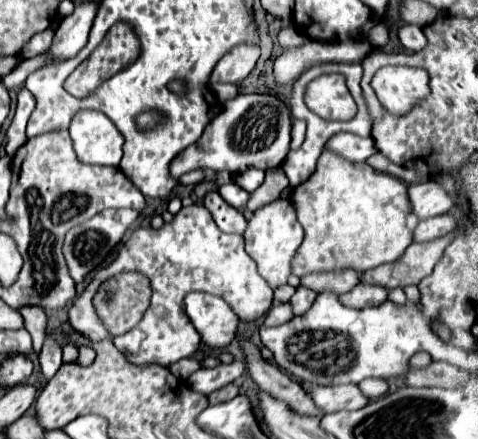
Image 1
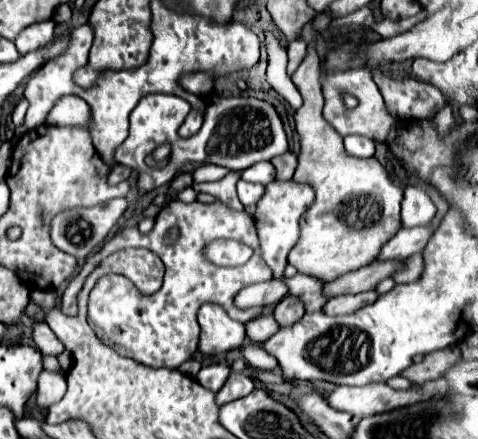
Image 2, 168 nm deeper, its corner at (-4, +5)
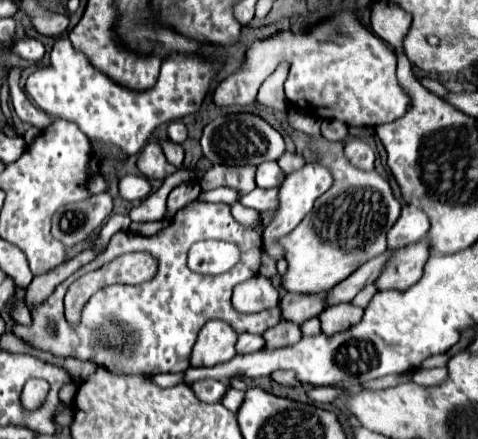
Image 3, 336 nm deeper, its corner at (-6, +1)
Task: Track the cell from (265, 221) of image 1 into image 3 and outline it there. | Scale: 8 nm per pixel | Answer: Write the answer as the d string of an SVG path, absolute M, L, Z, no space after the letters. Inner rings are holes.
M310 162L304 168L300 168L300 170L296 170L296 172L292 172L292 174L286 176L286 180L282 182L282 186L278 190L278 208L276 208L276 212L274 212L274 216L272 216L272 220L266 226L264 236L262 236L262 240L264 240L264 252L272 260L278 262L278 260L286 258L286 252L284 252L284 248L282 248L282 244L278 240L284 238L288 232L292 232L300 224L300 220L312 210L316 198L322 196L330 186L332 186L330 172L324 166L314 164L314 162Z

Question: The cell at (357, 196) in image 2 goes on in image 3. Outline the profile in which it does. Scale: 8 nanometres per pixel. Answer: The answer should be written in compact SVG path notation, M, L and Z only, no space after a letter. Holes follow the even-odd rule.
M308 136L308 148L316 154L318 164L324 164L332 172L334 184L316 200L312 212L280 240L288 262L282 286L288 292L298 294L332 290L364 264L364 260L386 252L386 232L400 216L400 202L394 198L388 180L384 180L376 170L364 172L350 164L344 156L342 142Z

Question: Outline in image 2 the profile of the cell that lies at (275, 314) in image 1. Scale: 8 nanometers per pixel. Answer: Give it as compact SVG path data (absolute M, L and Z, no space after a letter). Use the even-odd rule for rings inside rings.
M264 314L264 316L256 318L256 320L250 320L244 326L246 326L246 336L254 344L262 344L264 340L268 340L272 334L276 334L280 330L272 314L268 314L268 316Z

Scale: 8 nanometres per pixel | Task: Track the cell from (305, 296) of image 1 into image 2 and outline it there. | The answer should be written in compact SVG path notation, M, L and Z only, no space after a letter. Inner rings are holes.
M290 294L286 298L282 298L282 302L274 308L274 318L276 318L278 326L282 326L282 328L296 324L302 316L304 316L302 302Z

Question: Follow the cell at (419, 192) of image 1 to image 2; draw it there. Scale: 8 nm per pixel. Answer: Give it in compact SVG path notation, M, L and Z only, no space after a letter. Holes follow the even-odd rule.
M408 186L404 190L402 200L402 228L426 226L436 214L436 206L430 196L416 186Z

